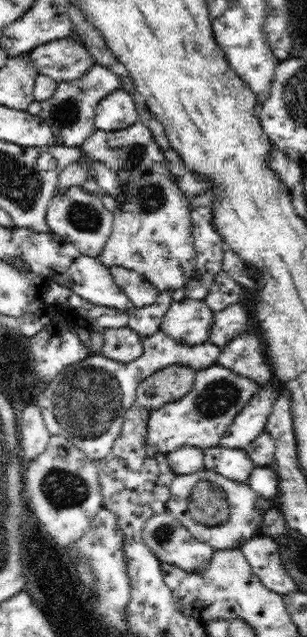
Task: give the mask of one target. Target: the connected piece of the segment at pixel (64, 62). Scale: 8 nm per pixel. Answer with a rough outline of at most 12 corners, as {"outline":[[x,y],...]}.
{"outline":[[76,37],[40,45],[38,73],[58,83],[82,79],[95,64]]}

